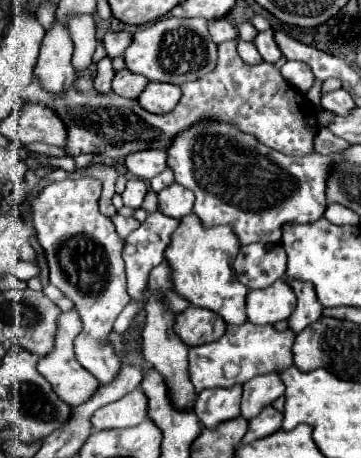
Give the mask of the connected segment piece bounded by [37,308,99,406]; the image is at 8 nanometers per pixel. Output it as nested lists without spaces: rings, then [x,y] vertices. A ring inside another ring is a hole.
[[[71,308],[69,312],[63,312],[59,316],[59,330],[57,330],[57,338],[55,338],[55,350],[49,356],[41,358],[39,364],[37,364],[39,374],[51,384],[53,392],[61,400],[65,400],[69,406],[81,406],[81,404],[85,404],[91,398],[91,394],[95,394],[97,388],[99,388],[97,378],[93,374],[89,374],[85,368],[81,368],[81,364],[73,356],[73,340],[75,340],[75,336],[81,330],[83,330],[83,324],[81,324],[79,314],[75,312],[75,308]]]

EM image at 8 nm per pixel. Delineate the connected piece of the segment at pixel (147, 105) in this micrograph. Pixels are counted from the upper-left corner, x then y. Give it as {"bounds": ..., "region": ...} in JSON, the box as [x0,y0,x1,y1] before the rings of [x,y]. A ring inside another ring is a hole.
{"bounds":[137,82,181,114],"region":[[[149,82],[145,92],[137,98],[139,104],[153,114],[165,114],[171,112],[181,98],[181,90],[175,84],[163,84],[163,82]]]}

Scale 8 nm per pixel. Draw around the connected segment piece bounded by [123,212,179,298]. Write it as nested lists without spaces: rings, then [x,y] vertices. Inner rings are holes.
[[[153,212],[125,238],[123,260],[127,270],[127,292],[131,298],[141,298],[141,290],[147,286],[149,270],[165,260],[163,252],[169,246],[171,234],[177,226],[179,220]]]

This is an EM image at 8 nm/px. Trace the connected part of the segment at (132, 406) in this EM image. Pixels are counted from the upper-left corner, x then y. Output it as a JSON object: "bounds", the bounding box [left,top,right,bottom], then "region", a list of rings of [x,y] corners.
{"bounds":[91,388,147,430],"region":[[[141,388],[125,394],[117,402],[111,402],[107,406],[101,406],[93,416],[91,424],[97,430],[109,430],[109,428],[129,428],[137,426],[147,418],[147,396]]]}

